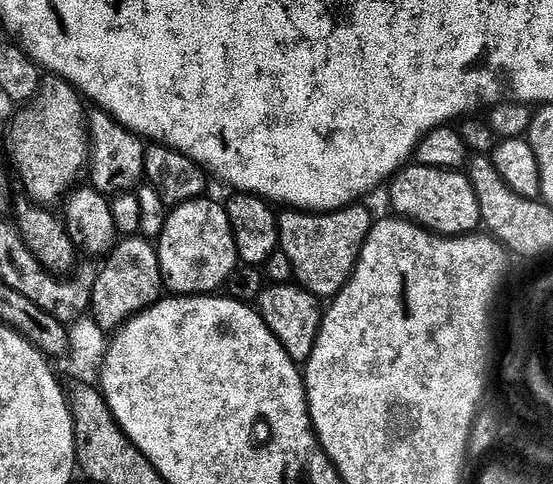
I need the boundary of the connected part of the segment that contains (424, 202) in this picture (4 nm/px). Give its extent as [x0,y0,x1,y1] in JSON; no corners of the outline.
[387,165,481,237]

